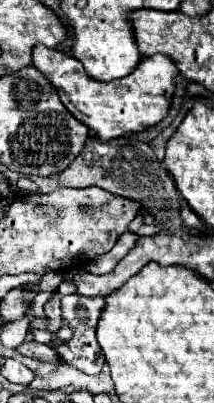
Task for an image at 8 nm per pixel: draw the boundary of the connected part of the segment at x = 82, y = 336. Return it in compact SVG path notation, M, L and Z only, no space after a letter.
M74 292L74 294L60 296L60 300L62 300L62 320L68 322L68 326L72 330L72 338L64 340L60 344L50 342L48 346L52 346L66 364L82 370L84 374L100 374L106 360L96 342L96 322L98 322L100 310L104 308L104 298L102 296L82 296L82 294Z

